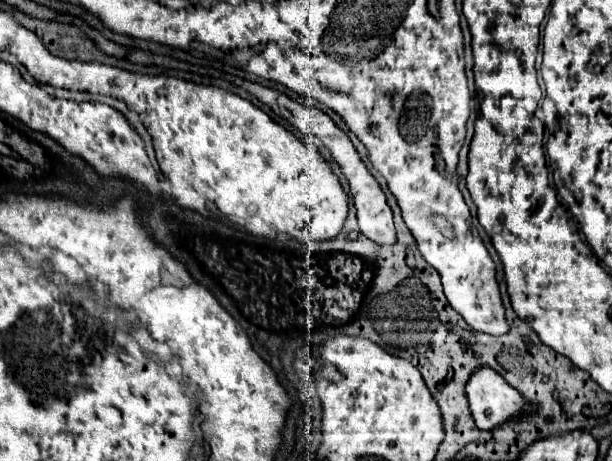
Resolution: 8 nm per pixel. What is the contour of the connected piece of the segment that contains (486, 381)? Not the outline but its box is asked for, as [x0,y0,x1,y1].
[466,366,532,430]

